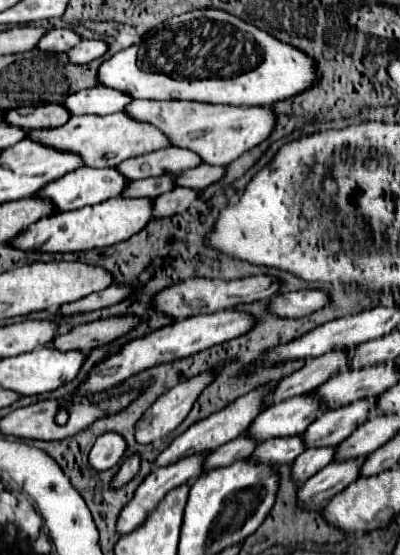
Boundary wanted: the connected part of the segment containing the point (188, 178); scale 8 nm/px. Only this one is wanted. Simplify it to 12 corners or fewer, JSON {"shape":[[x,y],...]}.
{"shape":[[201,165],[177,177],[179,187],[205,189],[225,177],[225,167]]}

